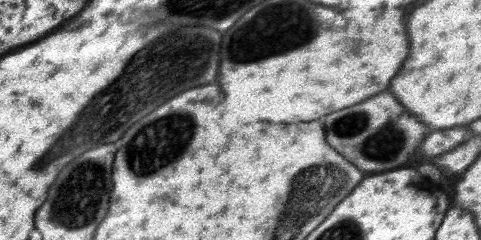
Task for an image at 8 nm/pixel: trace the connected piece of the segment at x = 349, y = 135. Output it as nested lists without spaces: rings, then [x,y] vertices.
[[[379,93],[363,103],[345,107],[325,117],[325,135],[327,143],[361,171],[391,171],[399,165],[405,165],[423,137],[427,127],[407,115],[405,107],[391,93]]]

